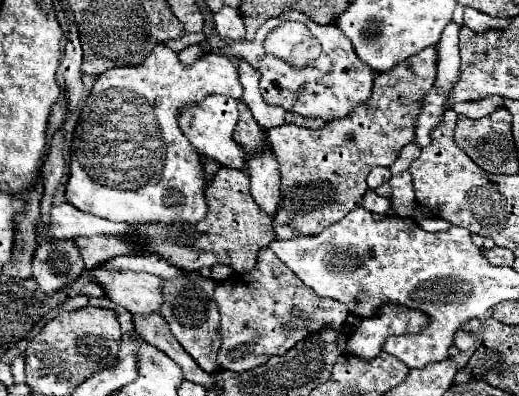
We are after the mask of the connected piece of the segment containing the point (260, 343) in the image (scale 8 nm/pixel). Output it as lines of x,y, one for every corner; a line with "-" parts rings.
261,248
259,256
257,256
257,264
251,272
243,272
243,274
231,274
225,282
219,282
215,288
215,302
221,310
221,336
223,336
223,344
221,344
221,352
217,358
217,364
223,370
233,370
233,372
245,372
245,370
253,370
261,364
265,364
271,356
283,356
289,348
293,348
297,342
305,340
307,336
319,332
323,326
335,328
339,330
339,350
345,352
347,346
347,336
341,334
341,328
349,316
345,304
337,302
337,300
329,300
329,298
319,298
311,288
307,288
293,272
289,272
289,268
283,266
283,262
275,256
275,252
271,252
271,248

